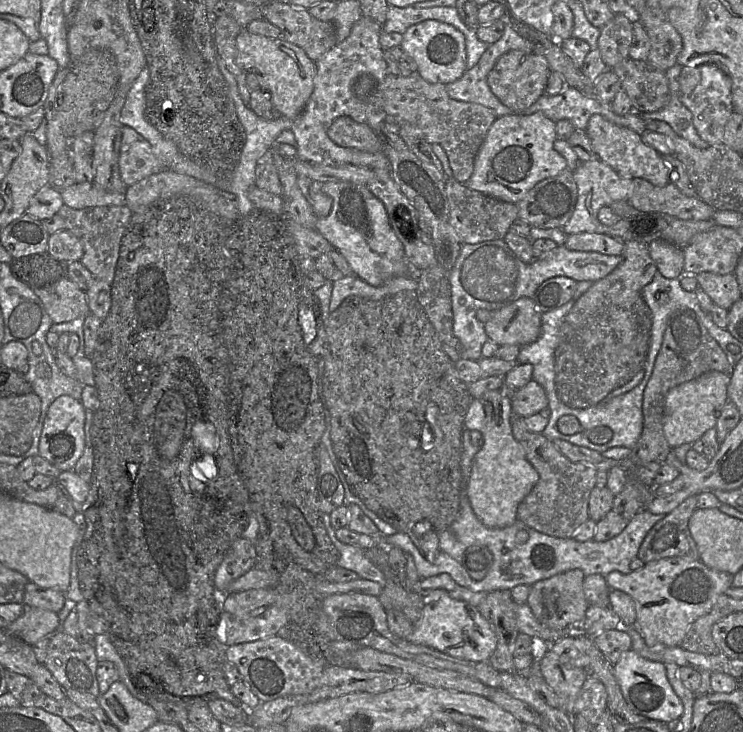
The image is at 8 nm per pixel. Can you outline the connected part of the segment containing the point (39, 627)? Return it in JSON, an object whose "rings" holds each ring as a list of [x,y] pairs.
{"rings":[[[26,606],[24,613],[5,629],[8,634],[31,646],[43,638],[50,638],[59,630],[58,613]]]}

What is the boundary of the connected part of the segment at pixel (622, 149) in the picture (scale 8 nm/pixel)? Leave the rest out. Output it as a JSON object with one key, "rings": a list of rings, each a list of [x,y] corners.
{"rings":[[[599,114],[590,117],[585,132],[597,158],[619,174],[631,178],[642,178],[655,186],[666,186],[670,183],[669,166],[657,150],[643,142],[642,135],[629,128],[616,125]]]}

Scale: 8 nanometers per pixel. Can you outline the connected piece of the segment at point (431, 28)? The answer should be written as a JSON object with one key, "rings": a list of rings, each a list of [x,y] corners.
{"rings":[[[425,20],[410,26],[403,34],[402,50],[417,65],[417,72],[427,82],[447,85],[462,77],[467,70],[464,35],[452,25]]]}

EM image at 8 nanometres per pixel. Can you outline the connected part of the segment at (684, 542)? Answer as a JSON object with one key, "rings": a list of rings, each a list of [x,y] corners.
{"rings":[[[697,495],[684,500],[646,535],[638,551],[638,558],[645,564],[672,557],[700,560],[694,539],[689,530],[689,520],[697,509]]]}

